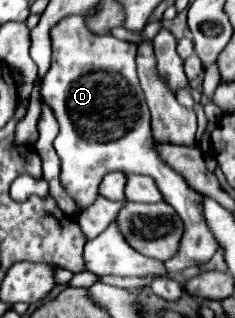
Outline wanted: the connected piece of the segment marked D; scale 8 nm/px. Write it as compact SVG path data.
M67 16L61 20L51 30L51 40L53 58L51 68L43 78L41 94L59 122L55 148L61 156L61 182L65 190L81 208L87 208L97 198L97 188L105 174L125 170L151 176L157 182L165 202L175 208L185 224L181 248L177 256L165 264L167 278L185 282L185 272L209 262L219 246L203 220L201 196L185 184L181 174L173 172L173 168L161 160L155 148L157 142L151 134L149 108L135 72L137 46L109 34L93 34L83 16Z

